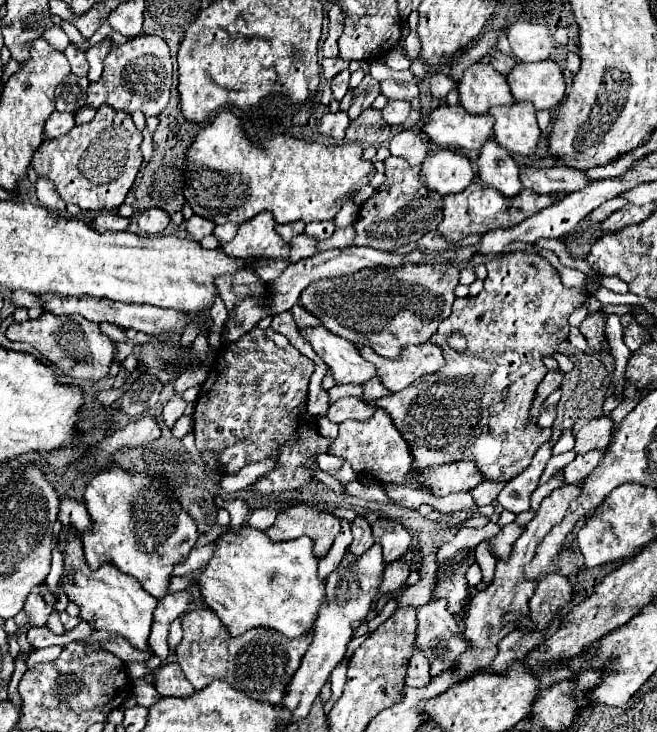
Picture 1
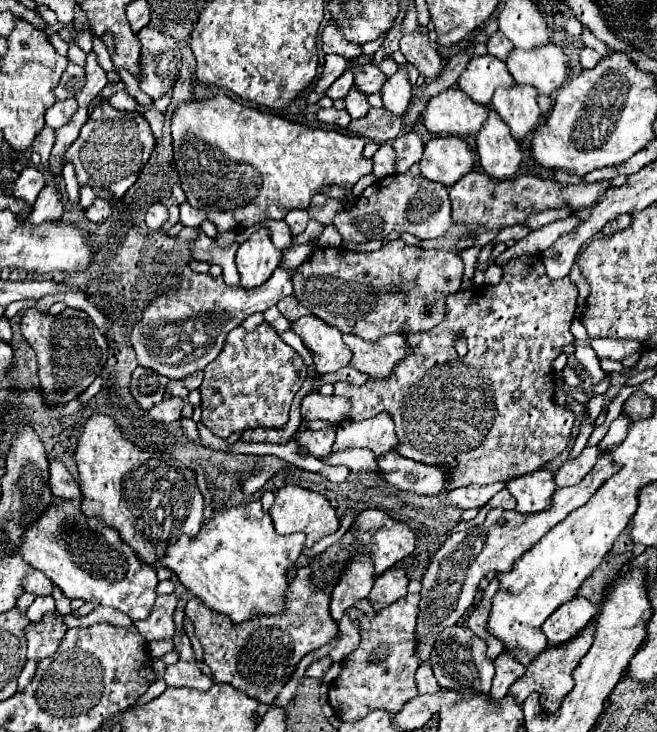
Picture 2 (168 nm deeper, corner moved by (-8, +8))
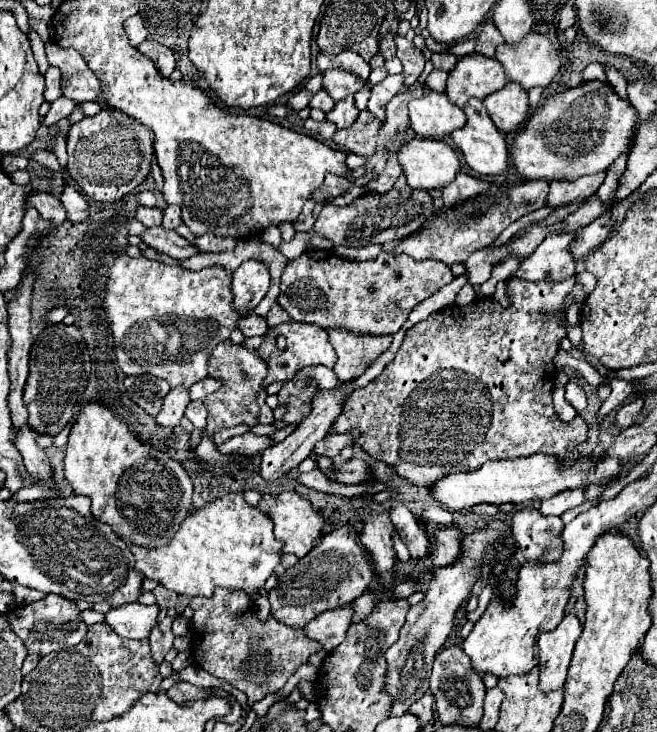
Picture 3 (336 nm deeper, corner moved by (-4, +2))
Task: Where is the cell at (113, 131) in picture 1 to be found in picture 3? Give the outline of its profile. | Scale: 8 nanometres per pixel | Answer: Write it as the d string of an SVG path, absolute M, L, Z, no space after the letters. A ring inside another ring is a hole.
M101 109L95 117L85 117L71 127L67 135L67 153L67 171L79 189L95 201L113 203L131 193L149 175L153 133L117 109Z

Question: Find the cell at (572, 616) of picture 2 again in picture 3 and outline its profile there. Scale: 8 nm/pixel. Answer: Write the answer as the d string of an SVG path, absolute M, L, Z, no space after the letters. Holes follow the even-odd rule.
M565 615L557 629L539 637L539 689L551 691L563 687L581 629L581 621L575 615Z

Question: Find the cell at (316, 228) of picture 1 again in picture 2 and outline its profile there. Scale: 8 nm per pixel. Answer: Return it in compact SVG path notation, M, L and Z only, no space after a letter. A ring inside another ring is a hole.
M327 225L327 227L323 229L317 245L319 245L319 247L331 247L331 245L335 247L335 245L341 245L341 235L335 231L335 227Z

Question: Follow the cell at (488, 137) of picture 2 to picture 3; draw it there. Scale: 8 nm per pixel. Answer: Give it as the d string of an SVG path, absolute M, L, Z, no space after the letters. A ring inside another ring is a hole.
M471 99L465 105L465 115L467 115L467 125L463 129L453 131L453 141L455 145L461 149L467 165L479 173L479 175L503 175L507 171L507 159L509 159L509 151L507 151L507 143L503 139L503 135L499 133L499 129L495 129L495 123L491 121L487 109L483 109L483 101L479 99Z

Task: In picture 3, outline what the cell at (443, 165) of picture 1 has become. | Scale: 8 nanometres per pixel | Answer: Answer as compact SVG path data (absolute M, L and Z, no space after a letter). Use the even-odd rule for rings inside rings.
M413 139L399 149L399 163L411 189L443 189L459 173L459 153L443 141Z

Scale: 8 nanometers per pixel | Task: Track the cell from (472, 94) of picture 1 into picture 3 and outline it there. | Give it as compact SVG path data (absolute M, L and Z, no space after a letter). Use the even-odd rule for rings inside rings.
M473 53L461 57L449 73L447 95L455 105L465 107L471 97L483 99L503 89L503 83L507 83L507 77L499 61Z

